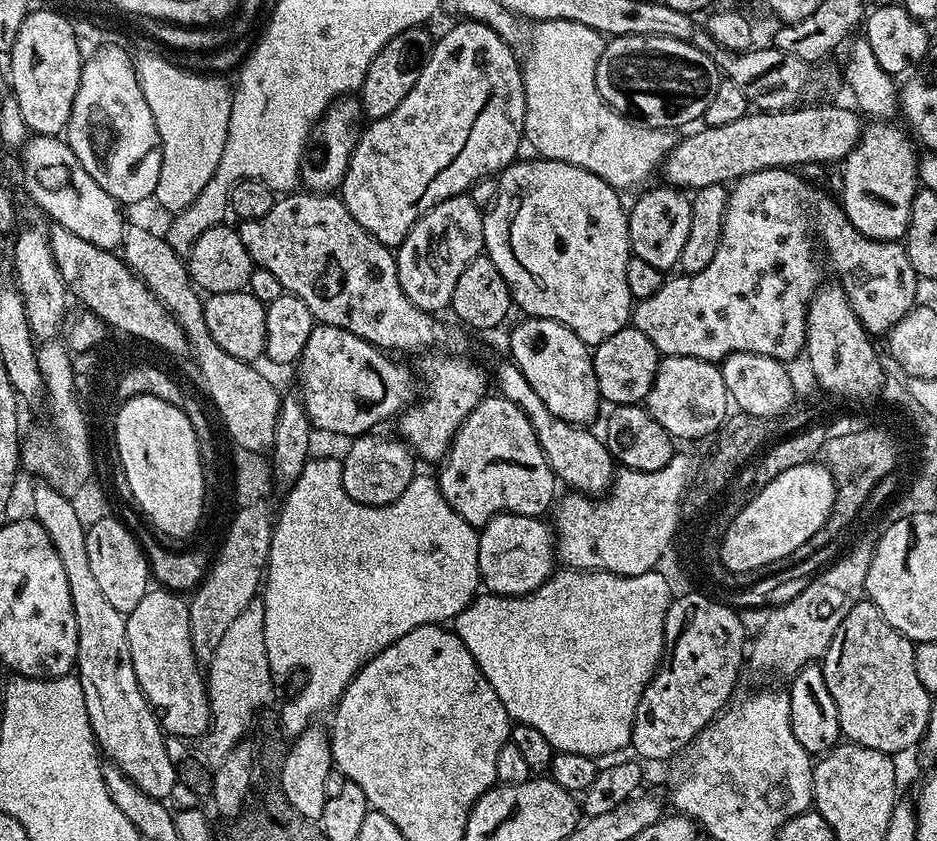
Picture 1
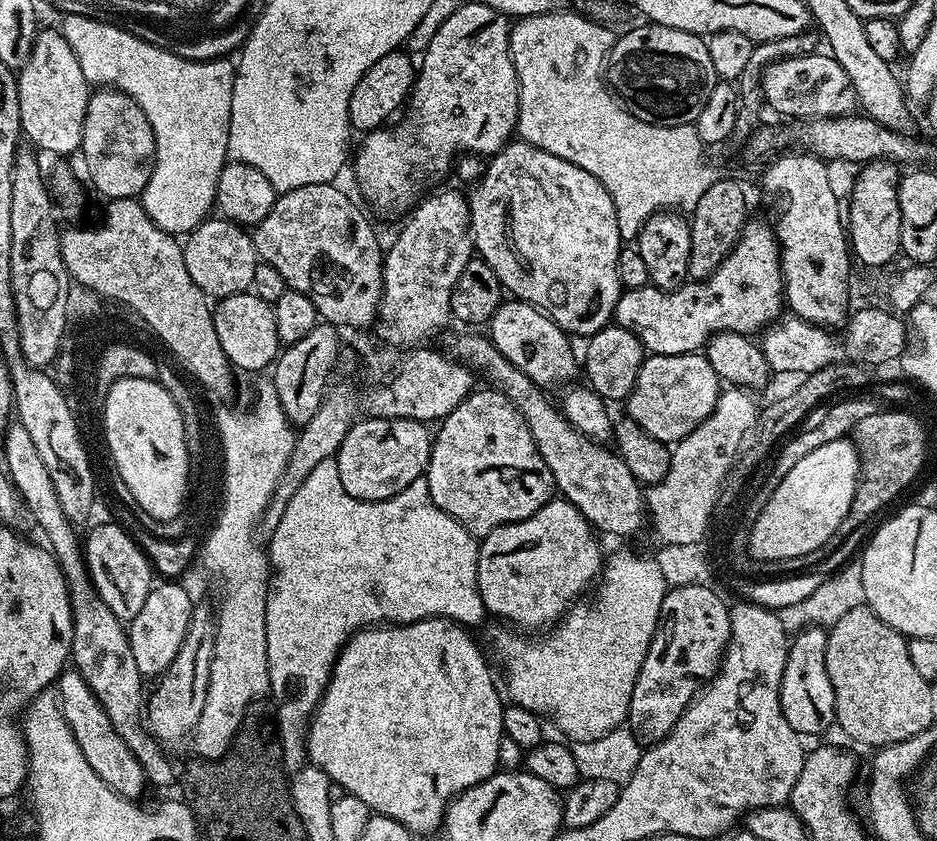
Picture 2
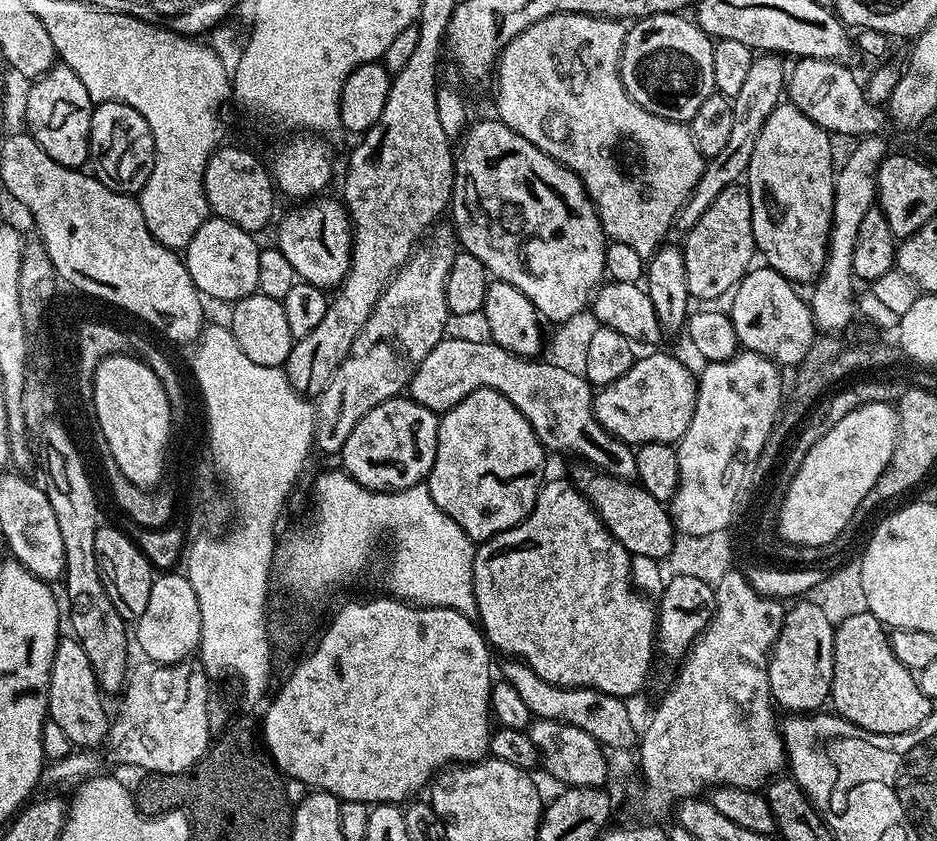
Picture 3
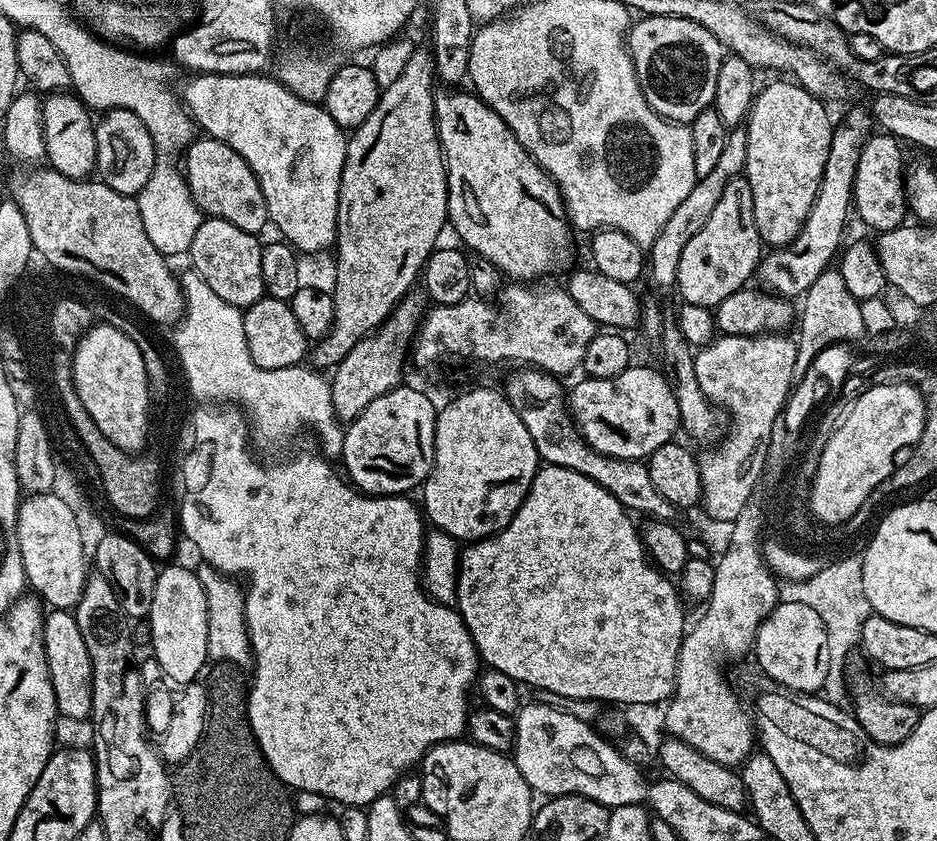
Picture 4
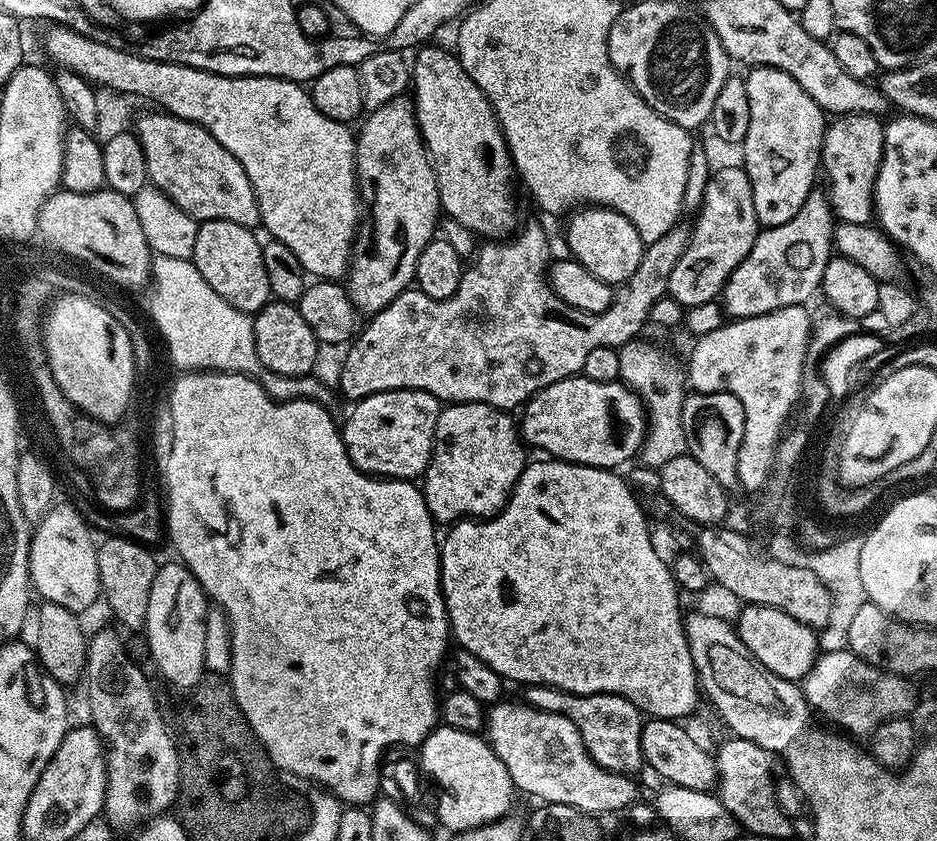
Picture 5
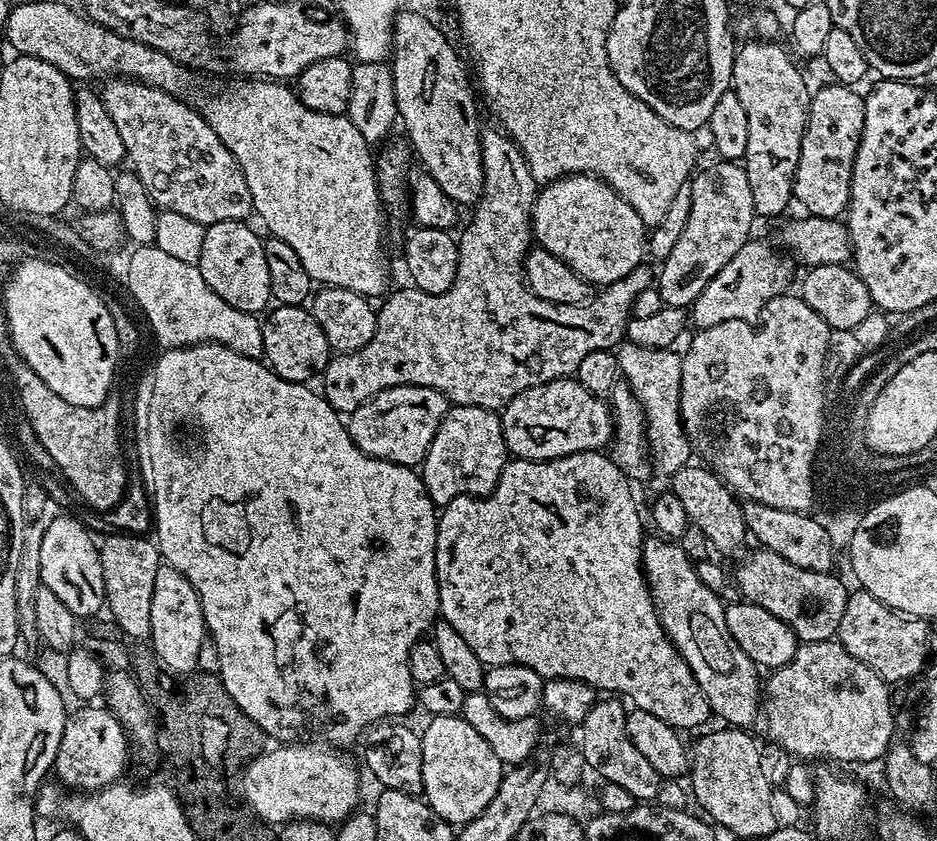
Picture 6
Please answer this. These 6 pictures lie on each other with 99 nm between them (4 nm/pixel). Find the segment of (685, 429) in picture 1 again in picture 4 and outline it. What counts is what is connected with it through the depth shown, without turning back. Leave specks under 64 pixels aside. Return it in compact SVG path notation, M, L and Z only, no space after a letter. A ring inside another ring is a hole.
M628 367L625 372L618 374L618 378L581 379L581 384L570 388L566 396L572 423L581 436L591 448L610 458L647 461L648 456L658 450L658 446L673 443L675 436L672 435L681 431L678 402L675 401L674 390L663 371L636 367Z

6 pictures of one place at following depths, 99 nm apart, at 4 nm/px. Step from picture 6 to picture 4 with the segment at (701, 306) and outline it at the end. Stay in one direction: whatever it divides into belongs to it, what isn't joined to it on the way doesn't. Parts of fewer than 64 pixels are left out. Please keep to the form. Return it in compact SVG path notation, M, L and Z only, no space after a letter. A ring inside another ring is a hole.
M867 107L852 108L833 127L830 154L826 154L826 170L822 170L822 182L814 206L802 226L802 230L790 243L776 246L763 257L758 269L759 287L773 296L785 298L803 297L820 274L830 268L838 251L845 243L844 227L848 224L848 212L853 211L852 187L858 154L864 141L874 132L874 117Z

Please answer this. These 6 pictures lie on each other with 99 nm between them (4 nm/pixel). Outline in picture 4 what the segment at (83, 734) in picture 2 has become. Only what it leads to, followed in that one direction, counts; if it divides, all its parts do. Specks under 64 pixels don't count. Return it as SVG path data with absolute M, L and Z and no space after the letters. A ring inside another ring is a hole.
M52 610L44 618L44 649L46 650L46 666L50 670L50 682L54 686L54 702L56 703L57 713L61 717L69 716L72 720L87 721L92 715L92 695L94 694L94 670L90 662L90 650L86 650L86 641L82 638L82 630L78 630L78 622L75 615L68 610Z

